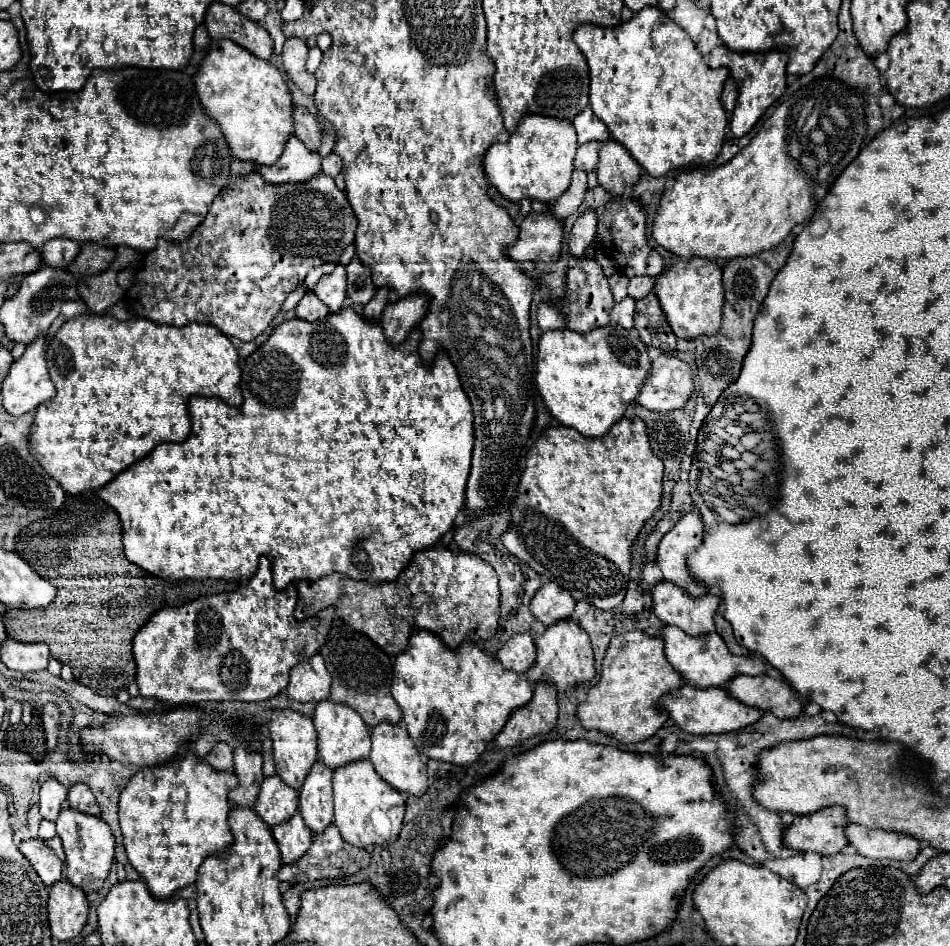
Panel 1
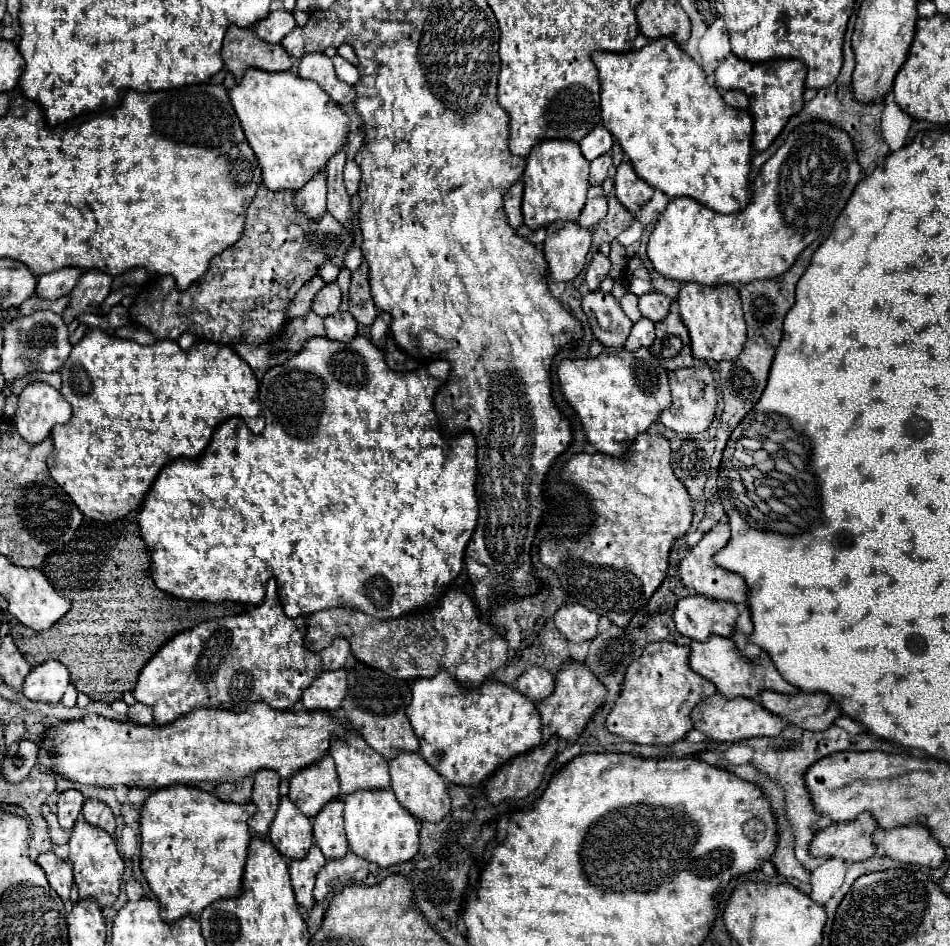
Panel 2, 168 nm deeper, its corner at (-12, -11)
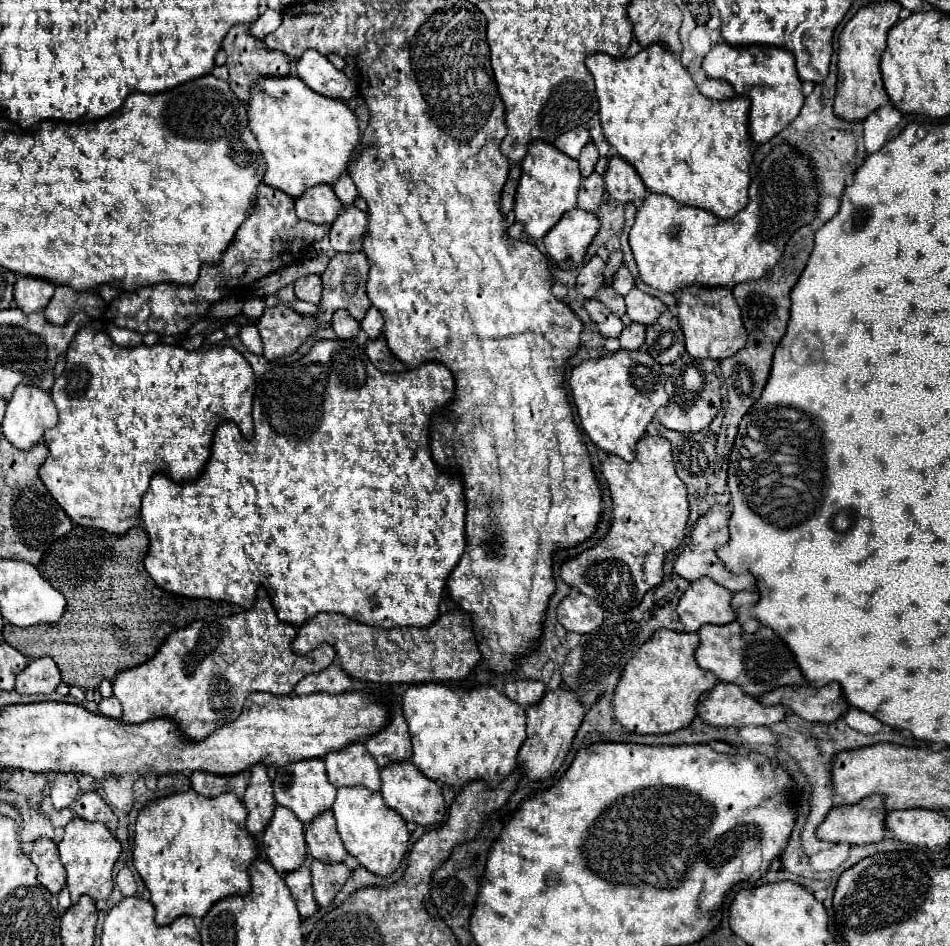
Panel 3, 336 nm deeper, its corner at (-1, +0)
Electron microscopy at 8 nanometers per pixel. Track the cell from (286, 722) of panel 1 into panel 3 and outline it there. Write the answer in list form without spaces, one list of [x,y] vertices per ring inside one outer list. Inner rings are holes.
[[[305,759],[305,761],[297,761],[293,765],[285,765],[277,771],[277,777],[273,781],[273,793],[279,805],[291,809],[299,821],[309,823],[317,813],[331,809],[333,801],[335,801],[335,787],[329,783],[327,775],[325,775],[325,763],[323,759]]]

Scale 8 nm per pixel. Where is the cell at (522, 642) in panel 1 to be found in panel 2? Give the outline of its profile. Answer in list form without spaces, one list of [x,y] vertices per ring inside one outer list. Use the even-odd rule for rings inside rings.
[[[532,666],[518,678],[516,690],[520,690],[520,694],[530,698],[532,702],[540,702],[552,694],[554,676],[540,666]]]

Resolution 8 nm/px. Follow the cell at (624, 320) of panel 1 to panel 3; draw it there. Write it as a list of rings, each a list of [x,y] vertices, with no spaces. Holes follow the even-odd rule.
[[[631,323],[621,331],[619,343],[623,349],[629,349],[629,351],[639,349],[645,343],[645,327],[641,327],[641,323]]]

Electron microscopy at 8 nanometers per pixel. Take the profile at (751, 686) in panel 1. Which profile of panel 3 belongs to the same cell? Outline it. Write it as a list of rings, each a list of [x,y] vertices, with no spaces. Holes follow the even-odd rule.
[[[829,683],[821,689],[807,685],[799,687],[777,687],[759,697],[761,705],[783,705],[795,715],[801,715],[805,721],[831,723],[837,721],[847,709],[849,703],[843,699],[839,683]]]

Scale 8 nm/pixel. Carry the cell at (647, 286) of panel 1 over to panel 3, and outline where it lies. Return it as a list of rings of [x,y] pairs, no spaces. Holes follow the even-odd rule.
[[[633,287],[629,295],[625,295],[625,305],[627,305],[627,315],[631,317],[631,321],[643,323],[643,325],[655,323],[657,317],[667,309],[657,297],[647,295],[639,291],[637,287]]]

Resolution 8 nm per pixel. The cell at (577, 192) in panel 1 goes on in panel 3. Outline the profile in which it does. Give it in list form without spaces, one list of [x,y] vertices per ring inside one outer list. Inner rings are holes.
[[[593,173],[589,177],[581,179],[581,187],[579,187],[579,195],[577,195],[577,207],[583,211],[591,211],[595,213],[599,209],[601,197],[603,197],[603,177]]]

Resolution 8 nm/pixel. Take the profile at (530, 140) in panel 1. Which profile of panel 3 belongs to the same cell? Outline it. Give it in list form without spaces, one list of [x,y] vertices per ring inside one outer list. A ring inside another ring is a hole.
[[[537,141],[529,143],[529,153],[521,161],[521,179],[515,193],[515,219],[525,225],[525,235],[541,239],[559,219],[563,213],[575,209],[577,205],[577,191],[579,191],[579,163],[569,159],[563,151],[557,151],[551,143]]]

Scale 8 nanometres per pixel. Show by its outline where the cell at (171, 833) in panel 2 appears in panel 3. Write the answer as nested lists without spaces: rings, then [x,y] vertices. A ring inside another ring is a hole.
[[[193,789],[159,797],[141,809],[135,823],[133,863],[151,893],[159,925],[169,925],[181,915],[201,919],[211,903],[251,889],[247,867],[257,851],[255,839],[245,831],[245,819],[247,811],[237,795],[209,799]]]

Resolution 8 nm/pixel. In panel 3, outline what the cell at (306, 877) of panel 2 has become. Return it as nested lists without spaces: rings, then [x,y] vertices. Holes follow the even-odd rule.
[[[307,855],[305,863],[301,863],[301,867],[297,871],[289,871],[289,875],[285,875],[287,887],[289,887],[303,919],[315,915],[315,911],[317,911],[317,903],[315,903],[313,891],[311,891],[311,875],[309,875],[311,861],[313,861],[313,857]]]

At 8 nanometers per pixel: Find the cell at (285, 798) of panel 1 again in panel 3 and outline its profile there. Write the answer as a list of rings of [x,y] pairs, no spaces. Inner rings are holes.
[[[277,805],[263,831],[263,849],[271,865],[283,875],[297,869],[307,853],[303,823],[287,807]]]

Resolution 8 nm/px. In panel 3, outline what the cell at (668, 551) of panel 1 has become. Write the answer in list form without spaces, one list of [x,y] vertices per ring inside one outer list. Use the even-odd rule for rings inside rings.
[[[713,505],[709,513],[705,513],[703,517],[699,517],[699,521],[695,523],[695,527],[691,529],[691,537],[689,537],[689,543],[683,547],[683,551],[679,553],[677,561],[675,561],[675,573],[681,575],[683,579],[687,581],[697,581],[701,577],[709,577],[713,579],[715,583],[723,585],[725,589],[729,589],[731,593],[737,593],[737,591],[751,591],[755,589],[755,579],[751,575],[735,575],[731,573],[725,563],[715,555],[715,547],[723,545],[729,541],[729,517],[731,517],[731,505]]]

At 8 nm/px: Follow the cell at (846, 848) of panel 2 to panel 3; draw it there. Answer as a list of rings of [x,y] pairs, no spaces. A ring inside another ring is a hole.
[[[879,795],[867,797],[855,805],[833,807],[815,829],[815,837],[849,845],[877,843],[885,837],[885,815],[887,809]]]

